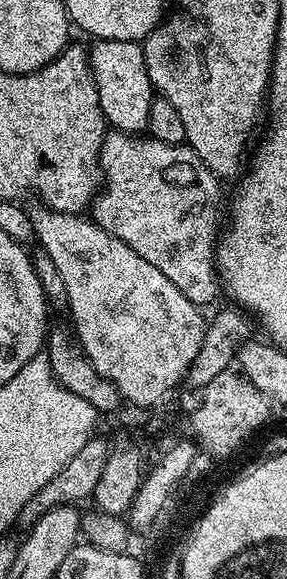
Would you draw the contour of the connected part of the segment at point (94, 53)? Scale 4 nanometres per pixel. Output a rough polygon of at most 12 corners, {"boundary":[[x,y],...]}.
{"boundary":[[95,39],[90,69],[111,129],[142,134],[156,99],[136,40]]}

